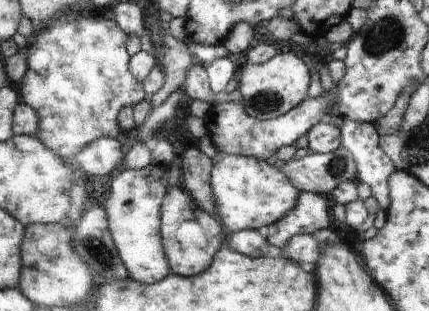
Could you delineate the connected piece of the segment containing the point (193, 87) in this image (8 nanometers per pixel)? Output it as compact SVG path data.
M199 64L190 70L190 76L188 76L184 91L192 100L200 100L209 105L242 101L242 95L239 90L235 90L230 94L226 92L218 92L216 94L210 87L208 68Z

